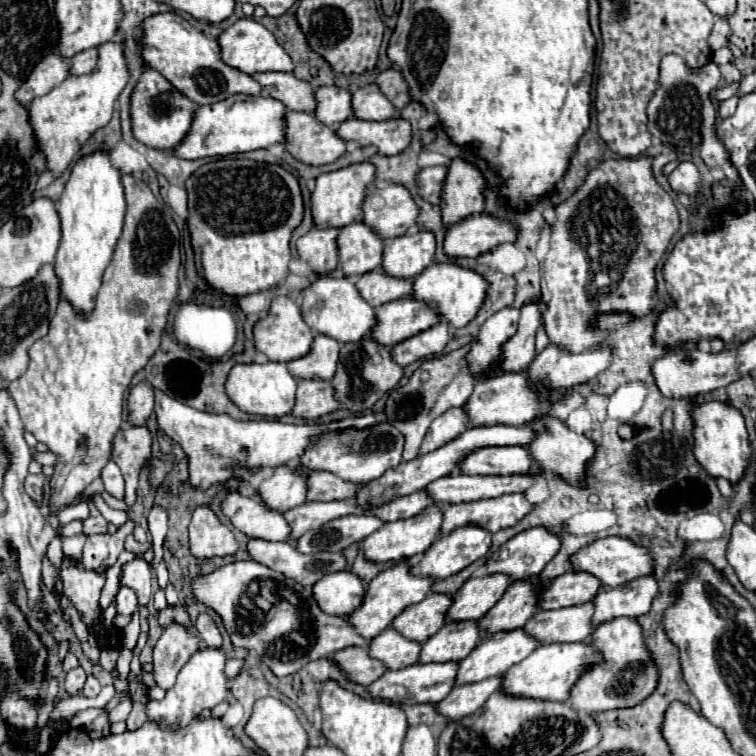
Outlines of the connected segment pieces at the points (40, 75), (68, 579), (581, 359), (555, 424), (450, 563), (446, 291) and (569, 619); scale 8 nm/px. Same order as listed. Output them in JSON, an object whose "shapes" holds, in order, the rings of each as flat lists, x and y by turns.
{"shapes":[[[58,53,46,55,36,65,36,71,32,71,30,77,16,91,16,99,20,99,20,103,28,105,34,97,46,95,48,91,58,87,68,77,70,77,70,59,66,59]],[[48,557,42,559,42,583,44,587,48,587,50,591,54,589,56,581,62,583,62,593,56,595,56,599,60,597,66,597,72,601,72,605,76,607,76,611,80,613,80,619,84,621,84,625,100,639,102,647,112,647,112,649,122,649,122,631,116,629,112,623,106,623,104,621,104,611,100,607,100,591,106,583,106,575,100,573,100,571,90,571,90,569,82,569,80,567,80,561,76,559,70,559,70,557,64,557,62,559,62,565,60,567,54,567,52,561]],[[548,345,528,367,528,375,544,375,544,379,548,379,548,383,552,383,552,387,574,387,576,383,584,383,594,379,600,371,608,369,612,363,612,349,606,345,598,345,592,347,584,353,570,353,564,351,560,345]],[[546,417,546,419,534,419,532,423,540,423,540,427,544,427,544,431,540,431,540,439,536,439,536,443,530,443,528,447,532,447,532,455,536,455,536,459,540,459,540,463,544,463,544,471,562,477,564,481,568,481,574,487,582,487,586,481,586,471,590,467,590,461,596,455,598,445,588,439,586,435,578,435,572,429,568,429,564,425,564,421,554,419,554,417]],[[464,525,432,543,424,557,412,567,412,571,416,571,416,575,428,575,440,581,482,559,490,551,490,547,490,531,478,525]],[[432,263,414,279,412,295,416,295,416,299,424,299,424,303,436,303,436,307,440,307,440,315,444,315,452,327,466,327,488,297,488,281,478,271,456,263]],[[592,603,554,611,538,611,524,627,528,627,532,635,540,635,544,643,586,641,592,637,596,629,596,625,592,623,592,615,594,615]]]}

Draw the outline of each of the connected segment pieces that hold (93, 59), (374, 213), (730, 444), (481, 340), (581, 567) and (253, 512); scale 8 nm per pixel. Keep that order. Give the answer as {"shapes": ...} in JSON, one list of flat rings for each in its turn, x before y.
{"shapes":[[[96,47,84,49,72,57,72,75,84,75,92,71,96,63,98,63,98,49]],[[404,185,372,189,364,199,364,223,372,223,384,239,406,235,416,227,420,207]],[[708,401,708,403,698,403,696,411,692,411,692,415,696,419,694,455,696,455,698,463,714,479,722,477,722,479,730,481,732,485,738,483,746,473,748,457,752,457,752,447,750,447,750,441,748,441,748,433,746,433,742,413,732,405,724,405,720,401]],[[504,307,482,325,470,351,466,353,470,375,476,381,490,377,494,367,502,361,502,347,514,337,518,329,518,317,520,311,516,307]],[[626,537,598,539,598,541,586,545,584,549,580,549,576,555,572,555,570,561,576,571,588,571,588,573,596,575,604,583,604,587,608,587,608,589,614,589,614,587,626,585,634,579,652,575,656,569,656,559,652,557,650,549,644,545,638,545,636,541,626,539]],[[228,487,226,489,222,511,236,529,262,541,288,541,292,529,280,511,266,507,266,503,258,499,242,497,236,495,236,491,230,491]]]}

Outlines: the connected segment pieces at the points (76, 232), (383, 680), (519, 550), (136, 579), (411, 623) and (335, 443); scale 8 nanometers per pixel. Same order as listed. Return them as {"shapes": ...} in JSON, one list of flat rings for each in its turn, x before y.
{"shapes":[[[96,149,74,163,64,193,56,203,56,211,62,221,62,239,54,269,60,279,62,299,68,299,80,313,88,313,94,307,102,275,112,259,126,213,122,171,110,163,108,149]],[[448,661,448,663,416,663,416,667,406,667,398,671,386,671,376,683,368,687,372,697,388,699,394,703,440,703,456,685,456,673,458,673,458,663]],[[532,527,506,541,486,563,488,573,504,571,516,579,538,575,546,563,560,551,562,541,546,527]],[[138,553,134,561,126,563,124,567,124,579,122,583,132,587,138,595,140,603,150,603,152,599,152,587,150,587,150,565,144,561,144,555]],[[428,593,420,603,406,607,394,621,392,627,406,639,424,643,428,637,440,631,448,619,452,597,446,593]],[[382,423,380,427,368,427,364,431,344,431,344,435,336,435,336,439,324,439,320,447,304,451,300,463,304,463,304,467,308,467,310,471,330,471,334,475,340,475,340,479,348,479,352,483,368,483,402,461,402,447,402,433,394,425]]]}

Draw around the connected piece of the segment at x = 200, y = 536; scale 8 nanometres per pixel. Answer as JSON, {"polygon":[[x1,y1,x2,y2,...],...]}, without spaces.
{"polygon":[[198,507,192,515,190,551,200,563,212,557,236,555,234,533,218,519,210,507]]}

